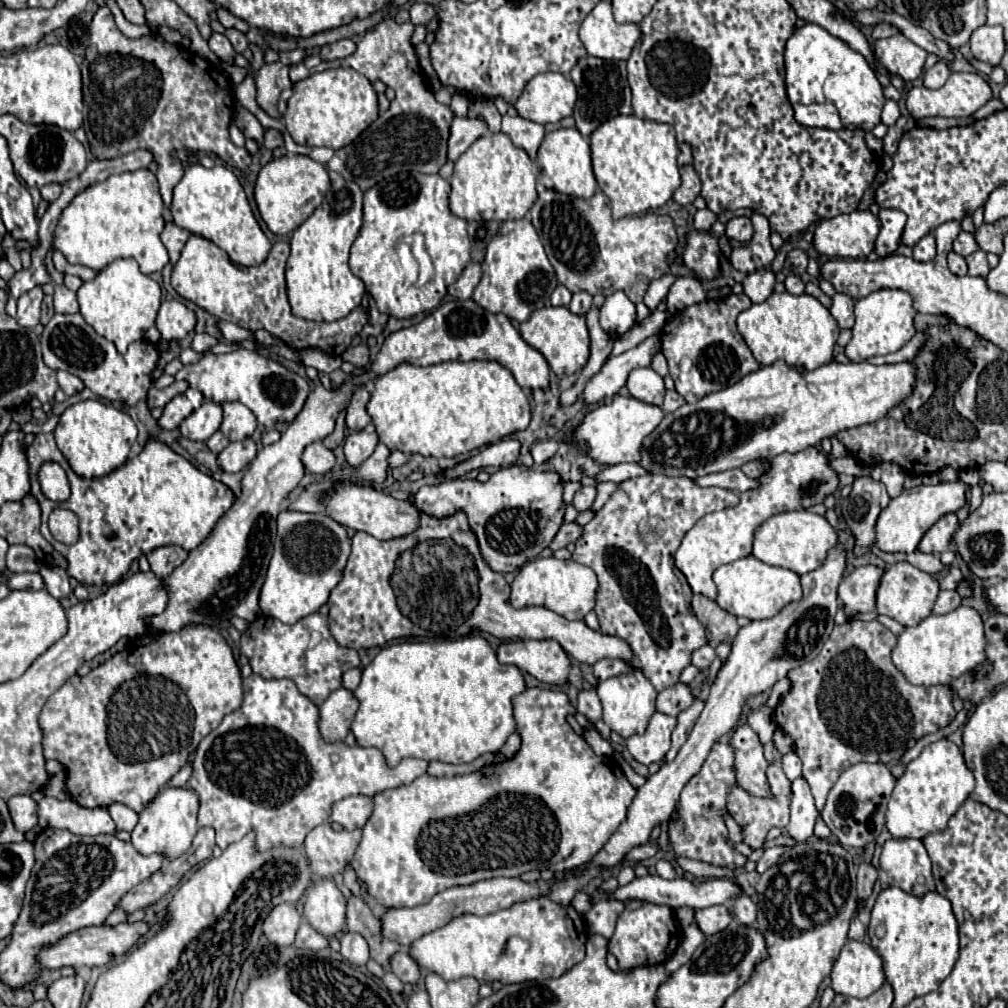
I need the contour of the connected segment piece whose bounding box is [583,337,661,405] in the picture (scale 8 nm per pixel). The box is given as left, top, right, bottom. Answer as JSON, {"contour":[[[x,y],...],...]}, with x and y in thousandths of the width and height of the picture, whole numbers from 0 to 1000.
{"contour":[[[642,334],[632,344],[624,346],[612,354],[606,354],[598,362],[598,366],[582,380],[582,384],[578,388],[580,400],[588,402],[592,398],[606,396],[608,392],[612,392],[612,388],[620,382],[624,370],[632,364],[642,364],[646,360],[648,352],[654,348],[656,348],[656,336]]]}

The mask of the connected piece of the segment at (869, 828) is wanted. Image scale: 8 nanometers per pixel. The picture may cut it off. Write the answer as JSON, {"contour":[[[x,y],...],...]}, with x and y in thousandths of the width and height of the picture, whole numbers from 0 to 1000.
{"contour":[[[850,757],[834,767],[830,777],[820,789],[820,797],[814,805],[814,813],[820,816],[824,826],[832,832],[836,840],[860,840],[866,836],[876,818],[882,789],[888,781],[888,771],[876,757]]]}

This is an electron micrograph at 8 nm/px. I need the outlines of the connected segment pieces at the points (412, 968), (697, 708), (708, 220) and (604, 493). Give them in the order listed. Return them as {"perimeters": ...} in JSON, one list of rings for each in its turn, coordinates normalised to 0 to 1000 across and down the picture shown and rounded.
{"perimeters":[[[[402,941],[396,943],[396,945],[392,945],[392,947],[388,949],[386,959],[388,959],[388,963],[390,963],[400,975],[408,975],[408,977],[410,977],[410,975],[414,975],[416,969],[418,969],[414,955],[408,951],[408,947],[406,947]]],[[[689,691],[688,699],[686,699],[684,703],[680,703],[678,707],[674,707],[674,709],[672,709],[672,721],[670,721],[670,725],[668,725],[668,737],[666,737],[666,743],[664,743],[664,747],[660,749],[660,755],[666,755],[666,753],[670,753],[672,745],[674,745],[674,743],[676,743],[676,739],[680,737],[680,733],[682,733],[684,725],[688,723],[688,719],[689,719],[691,711],[695,709],[695,703],[697,703],[697,701],[699,701],[697,693]]],[[[695,207],[689,211],[689,225],[703,229],[705,223],[711,219],[711,213],[705,207]]],[[[594,479],[594,481],[592,481],[592,495],[590,495],[590,499],[584,503],[584,507],[588,507],[588,509],[594,507],[610,485],[612,485],[612,481],[608,481],[608,479]]]]}

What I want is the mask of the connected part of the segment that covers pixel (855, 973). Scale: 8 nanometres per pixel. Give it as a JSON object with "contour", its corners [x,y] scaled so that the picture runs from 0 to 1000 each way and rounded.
{"contour":[[[840,934],[826,955],[824,981],[858,991],[878,975],[874,949],[856,934]]]}

